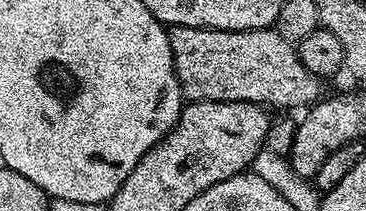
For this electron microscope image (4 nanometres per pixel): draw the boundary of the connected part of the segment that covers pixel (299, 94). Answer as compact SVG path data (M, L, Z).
M181 24L172 27L169 35L175 73L188 101L247 102L303 110L320 99L320 77L305 70L296 45L285 42L274 27L222 32Z

